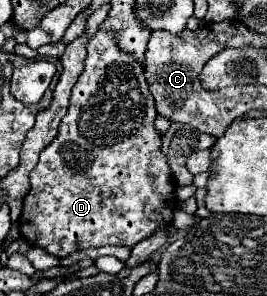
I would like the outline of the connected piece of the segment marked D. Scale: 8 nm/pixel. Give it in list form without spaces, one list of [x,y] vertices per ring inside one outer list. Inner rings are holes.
[[[96,31],[88,43],[86,67],[72,89],[70,107],[60,123],[58,135],[40,153],[40,161],[30,173],[30,191],[24,197],[20,217],[20,235],[30,247],[40,247],[58,259],[102,245],[124,245],[132,249],[158,229],[172,225],[178,201],[176,183],[168,159],[160,151],[162,137],[154,129],[154,119],[154,99],[148,91],[142,63],[118,49],[112,31]]]

